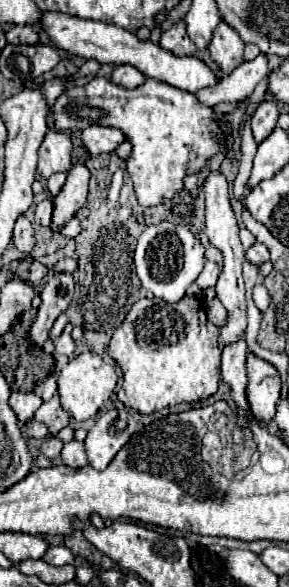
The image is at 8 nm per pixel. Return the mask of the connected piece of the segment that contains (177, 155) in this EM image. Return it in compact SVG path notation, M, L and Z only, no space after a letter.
M90 78L84 86L72 86L66 88L54 102L52 106L52 114L54 114L54 128L58 132L62 130L84 130L92 124L98 126L114 126L120 128L128 140L132 142L132 154L126 160L128 164L128 174L134 182L134 192L138 196L138 202L142 206L156 206L162 204L166 200L174 200L180 190L184 188L184 176L186 174L196 174L200 170L200 166L206 162L206 158L210 158L212 154L216 154L220 148L220 134L224 134L226 126L220 126L218 122L214 122L212 116L212 108L202 106L194 94L172 88L170 84L146 78L146 82L134 90L128 88L120 88L116 84L112 84L106 78Z

